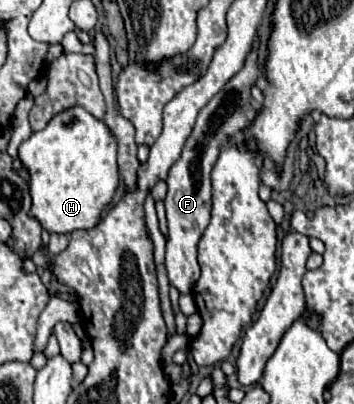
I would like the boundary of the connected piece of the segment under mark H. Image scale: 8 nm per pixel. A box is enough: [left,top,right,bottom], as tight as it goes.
[19,106,119,234]

